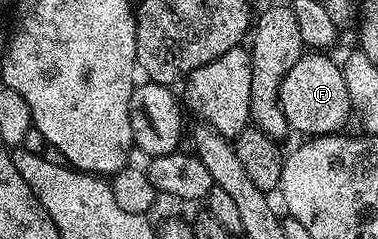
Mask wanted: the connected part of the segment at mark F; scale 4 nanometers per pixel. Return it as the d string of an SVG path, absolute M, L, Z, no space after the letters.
M312 51L300 58L284 77L280 88L280 106L293 130L304 135L336 135L354 112L352 96L346 87L343 68L320 51Z

